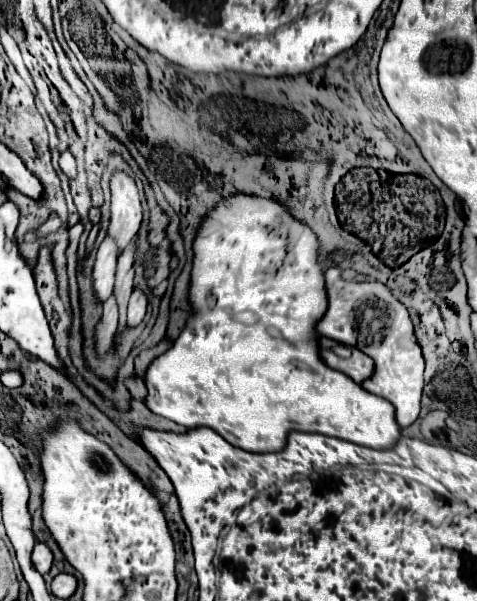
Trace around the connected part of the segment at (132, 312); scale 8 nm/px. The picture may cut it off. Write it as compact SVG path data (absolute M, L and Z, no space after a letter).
M136 287L128 303L128 325L138 325L146 315L146 307L148 307L148 297L140 287Z

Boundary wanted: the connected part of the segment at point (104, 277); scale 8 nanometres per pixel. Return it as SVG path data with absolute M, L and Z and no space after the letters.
M106 237L96 253L94 263L94 291L100 301L106 301L114 291L114 277L118 267L118 245L112 237Z

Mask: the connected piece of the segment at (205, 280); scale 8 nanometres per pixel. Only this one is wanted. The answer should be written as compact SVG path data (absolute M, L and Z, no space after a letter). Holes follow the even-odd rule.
M238 195L238 197L228 199L226 203L220 203L212 211L212 215L202 223L202 227L194 239L194 267L192 267L192 283L190 283L190 301L194 303L194 311L196 311L194 319L190 319L186 323L186 329L180 333L176 343L148 367L146 377L144 377L146 387L148 387L148 395L144 401L146 407L160 417L166 417L170 421L184 425L186 429L210 427L216 433L220 433L234 447L254 451L254 453L280 451L286 445L288 431L292 431L292 429L294 431L306 431L306 433L322 433L322 435L338 437L338 439L358 443L364 447L374 447L374 449L392 447L400 437L400 427L394 419L394 407L386 399L372 395L366 389L362 389L358 383L354 383L344 373L338 373L338 371L332 371L330 367L326 367L318 355L314 325L326 311L326 291L324 291L324 273L318 265L316 251L318 251L318 241L316 241L316 235L310 231L310 227L306 227L304 223L294 219L276 201ZM244 311L250 311L254 315L254 321L246 321L240 315L236 315L236 313L244 313Z

